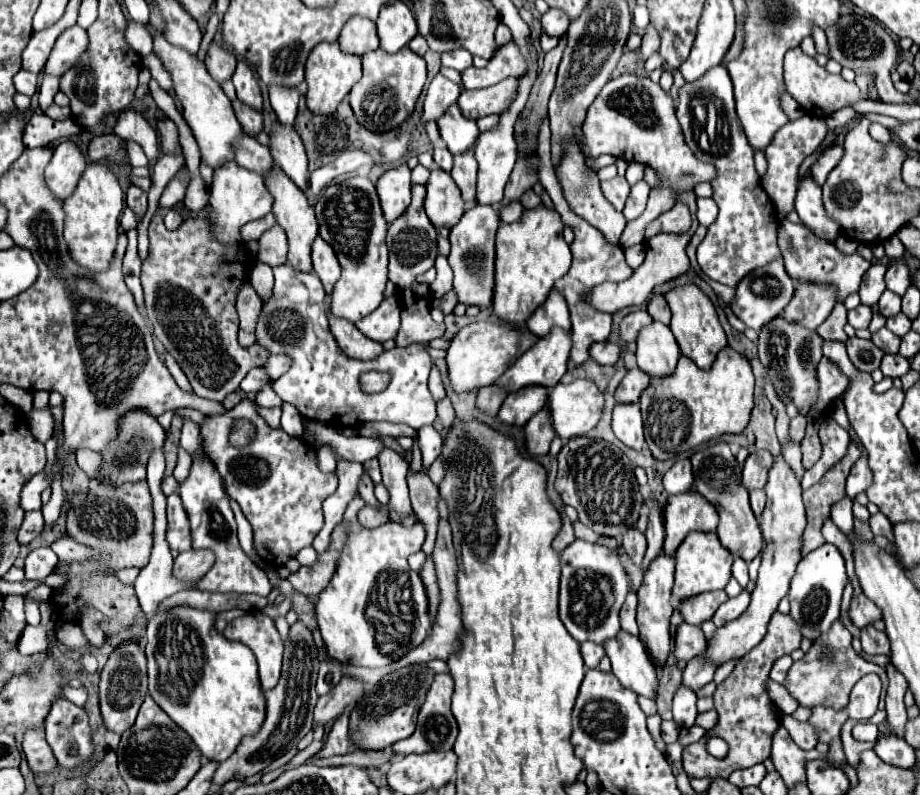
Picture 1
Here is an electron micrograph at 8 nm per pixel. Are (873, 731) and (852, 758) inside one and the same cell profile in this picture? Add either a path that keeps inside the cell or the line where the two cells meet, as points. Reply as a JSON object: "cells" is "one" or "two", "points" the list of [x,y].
{"cells":"two","points":[[858,721],[858,724],[853,728],[852,731],[853,738],[855,738],[855,740],[858,741],[870,741],[871,743],[874,742]]}

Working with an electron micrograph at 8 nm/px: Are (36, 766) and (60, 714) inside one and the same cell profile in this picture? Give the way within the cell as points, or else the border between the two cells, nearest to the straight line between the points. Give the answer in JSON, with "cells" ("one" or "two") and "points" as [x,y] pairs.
{"cells":"two","points":[[43,728],[46,729],[47,742],[53,749],[53,754],[59,766]]}

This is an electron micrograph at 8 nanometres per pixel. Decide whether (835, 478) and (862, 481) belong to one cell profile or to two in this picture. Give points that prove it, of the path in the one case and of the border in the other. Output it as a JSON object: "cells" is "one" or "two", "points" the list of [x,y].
{"cells":"two","points":[[846,495],[847,478],[849,477],[853,464],[855,464],[855,462],[860,458],[861,455],[861,451],[859,448]]}

